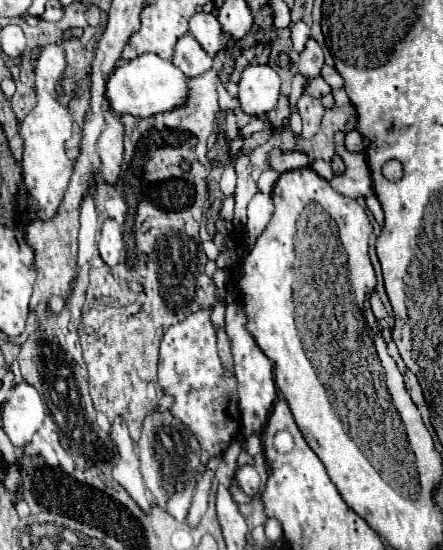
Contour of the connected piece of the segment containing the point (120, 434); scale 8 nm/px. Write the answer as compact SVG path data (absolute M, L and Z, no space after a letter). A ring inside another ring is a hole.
M116 416L112 420L110 438L114 442L114 448L118 450L118 462L114 464L114 470L112 470L114 480L134 498L134 502L142 510L148 512L152 502L150 502L146 484L142 480L142 474L140 474L140 460L138 460L138 454L136 454L134 442L128 434L128 428L126 428L122 416Z

